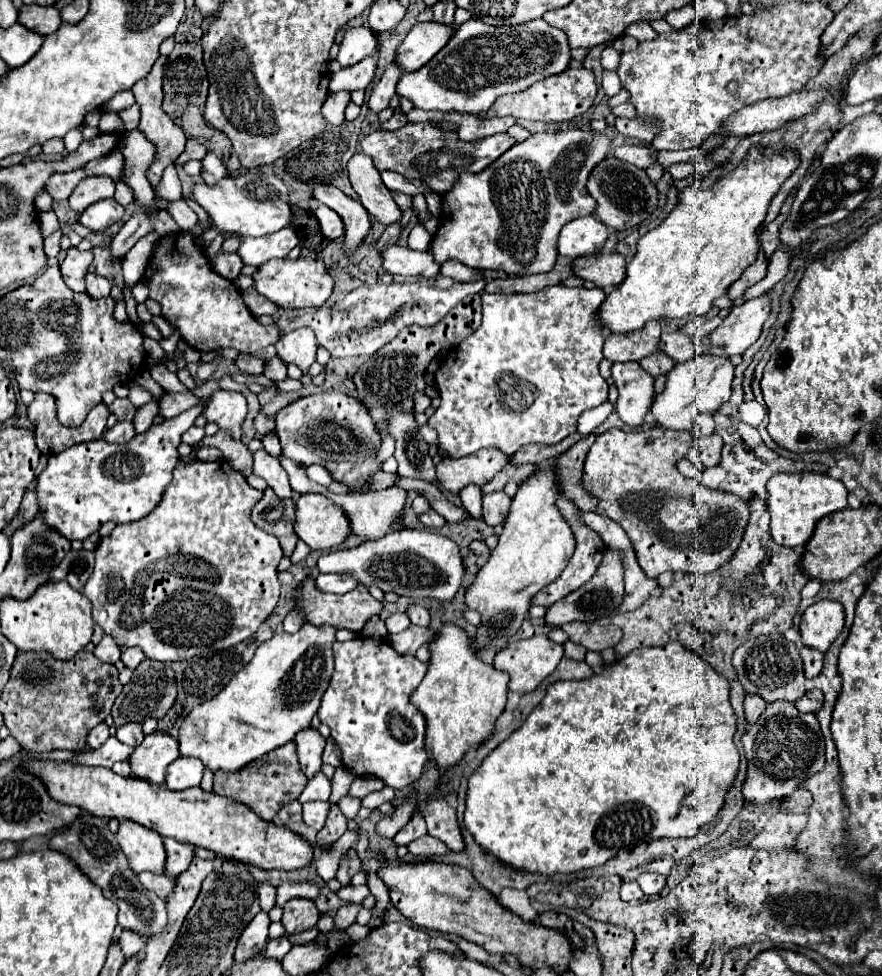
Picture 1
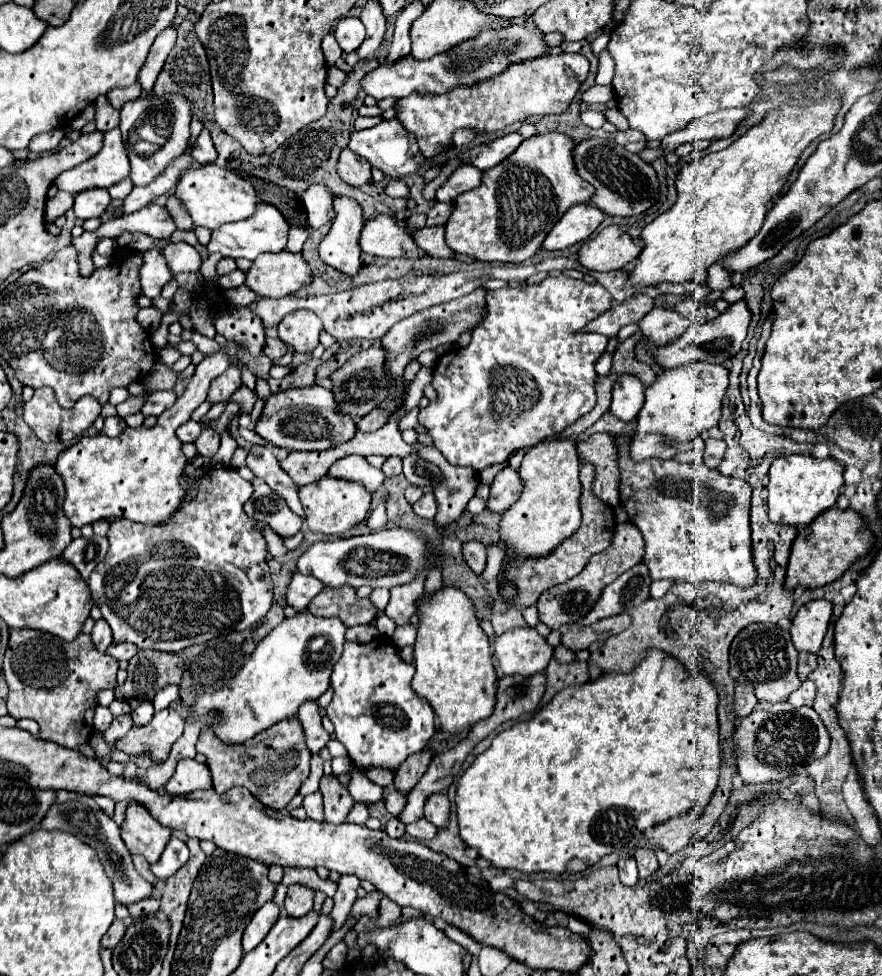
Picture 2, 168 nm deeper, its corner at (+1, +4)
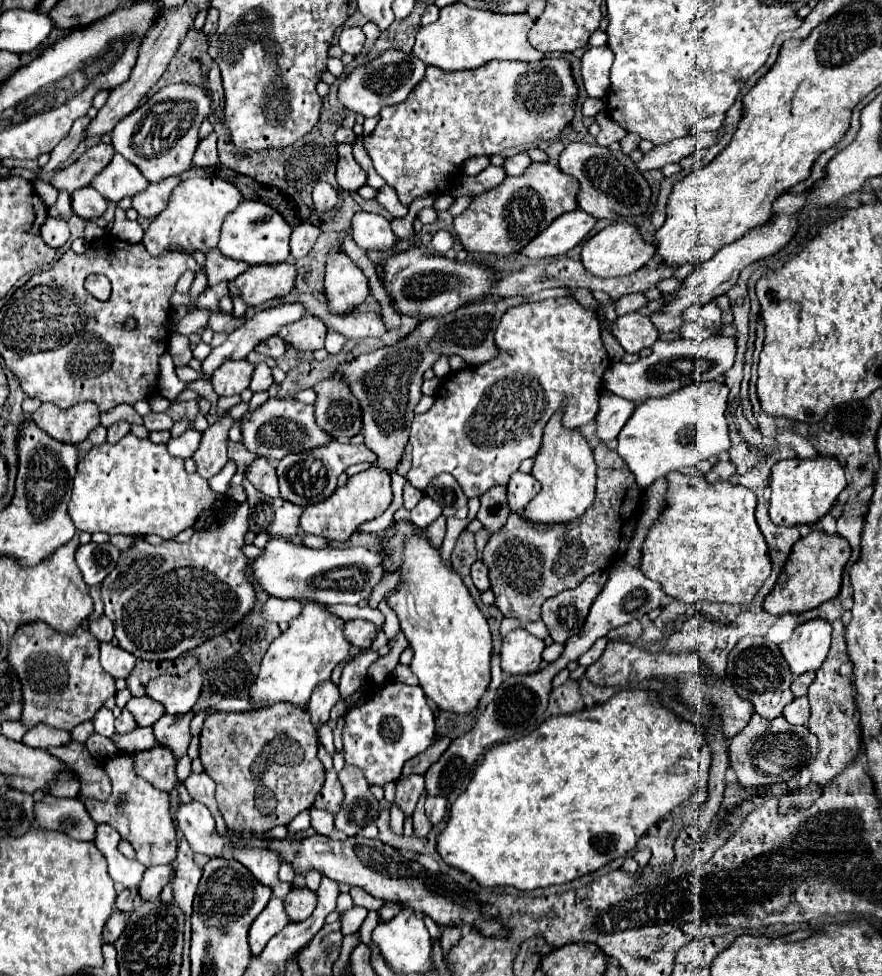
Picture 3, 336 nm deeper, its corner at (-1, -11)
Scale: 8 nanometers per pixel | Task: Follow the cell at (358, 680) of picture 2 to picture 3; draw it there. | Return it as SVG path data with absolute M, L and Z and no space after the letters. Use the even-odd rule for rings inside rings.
M386 679L384 683L366 683L366 699L358 707L350 707L344 715L344 759L348 765L356 765L364 771L364 777L370 785L384 785L388 781L396 781L400 777L402 765L426 751L434 743L434 713L428 707L424 691L420 687L410 687L398 683L396 679Z

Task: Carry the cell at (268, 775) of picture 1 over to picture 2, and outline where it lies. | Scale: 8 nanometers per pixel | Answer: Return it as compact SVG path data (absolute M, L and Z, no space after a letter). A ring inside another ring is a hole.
M296 716L266 728L242 744L222 742L208 724L200 732L196 750L208 760L208 768L212 768L214 790L218 794L228 792L228 788L234 786L244 786L256 800L272 810L284 810L310 774L310 750L306 748L304 728Z

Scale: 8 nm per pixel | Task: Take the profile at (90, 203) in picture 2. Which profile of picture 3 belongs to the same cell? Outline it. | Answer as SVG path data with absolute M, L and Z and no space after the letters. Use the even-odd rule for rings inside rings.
M82 187L72 193L72 209L84 221L94 221L102 217L106 207L108 207L108 201L96 189Z

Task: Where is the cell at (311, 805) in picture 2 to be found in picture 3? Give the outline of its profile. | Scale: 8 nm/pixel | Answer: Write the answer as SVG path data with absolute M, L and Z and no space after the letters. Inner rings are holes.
M312 807L310 809L310 817L312 817L312 827L316 833L320 835L330 835L332 829L334 829L334 823L332 823L332 815L328 811L322 811L322 809L316 809Z

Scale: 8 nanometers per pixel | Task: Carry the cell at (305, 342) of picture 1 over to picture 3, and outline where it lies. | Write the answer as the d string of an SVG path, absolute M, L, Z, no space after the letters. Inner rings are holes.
M304 315L302 319L286 325L278 333L286 345L298 349L298 351L318 351L324 347L326 327L320 319Z

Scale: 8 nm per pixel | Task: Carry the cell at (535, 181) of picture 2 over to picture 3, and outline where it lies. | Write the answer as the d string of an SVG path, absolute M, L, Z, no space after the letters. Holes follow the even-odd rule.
M530 163L528 171L524 171L526 175L520 177L506 177L498 187L478 195L472 199L472 203L466 207L464 213L460 213L454 219L454 231L456 237L460 239L462 247L466 249L468 255L498 255L508 259L514 253L520 253L522 247L526 247L532 237L536 237L544 227L548 227L548 223L552 223L552 219L578 209L578 193L580 193L580 185L574 177L564 175L560 171L560 167L556 167L556 163Z

